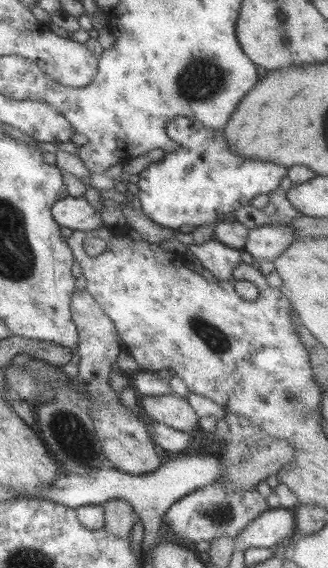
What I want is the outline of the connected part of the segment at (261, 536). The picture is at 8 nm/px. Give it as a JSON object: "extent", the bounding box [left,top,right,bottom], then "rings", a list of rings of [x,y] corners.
{"extent":[236,506,296,551],"rings":[[[279,506],[269,508],[253,520],[238,535],[236,544],[244,551],[248,547],[275,547],[296,536],[295,509]]]}

